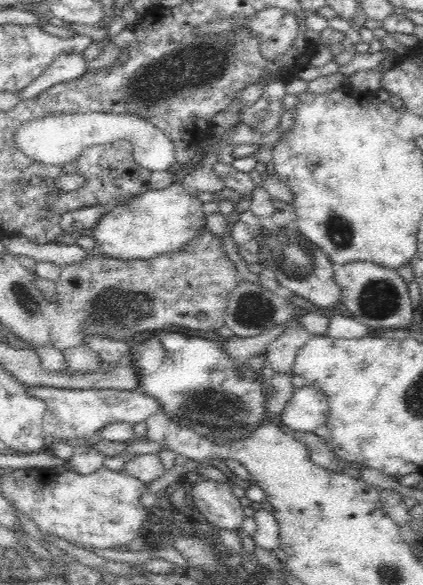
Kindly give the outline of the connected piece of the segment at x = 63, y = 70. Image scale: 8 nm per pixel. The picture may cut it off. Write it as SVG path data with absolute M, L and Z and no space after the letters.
M82 53L63 54L56 58L36 80L32 80L28 86L18 92L19 102L34 100L42 92L46 92L46 90L59 84L75 81L86 72L87 62Z

